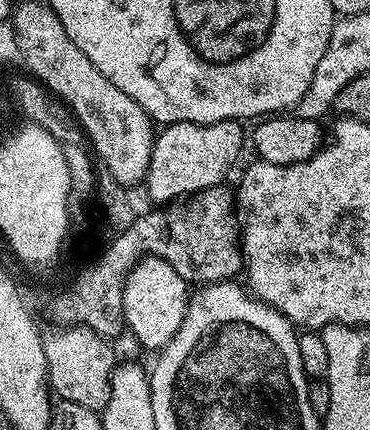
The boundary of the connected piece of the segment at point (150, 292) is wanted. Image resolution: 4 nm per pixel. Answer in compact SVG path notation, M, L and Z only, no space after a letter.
M146 256L134 266L123 288L123 312L128 333L137 339L141 348L160 352L179 332L191 297L190 287L167 264L167 260Z

